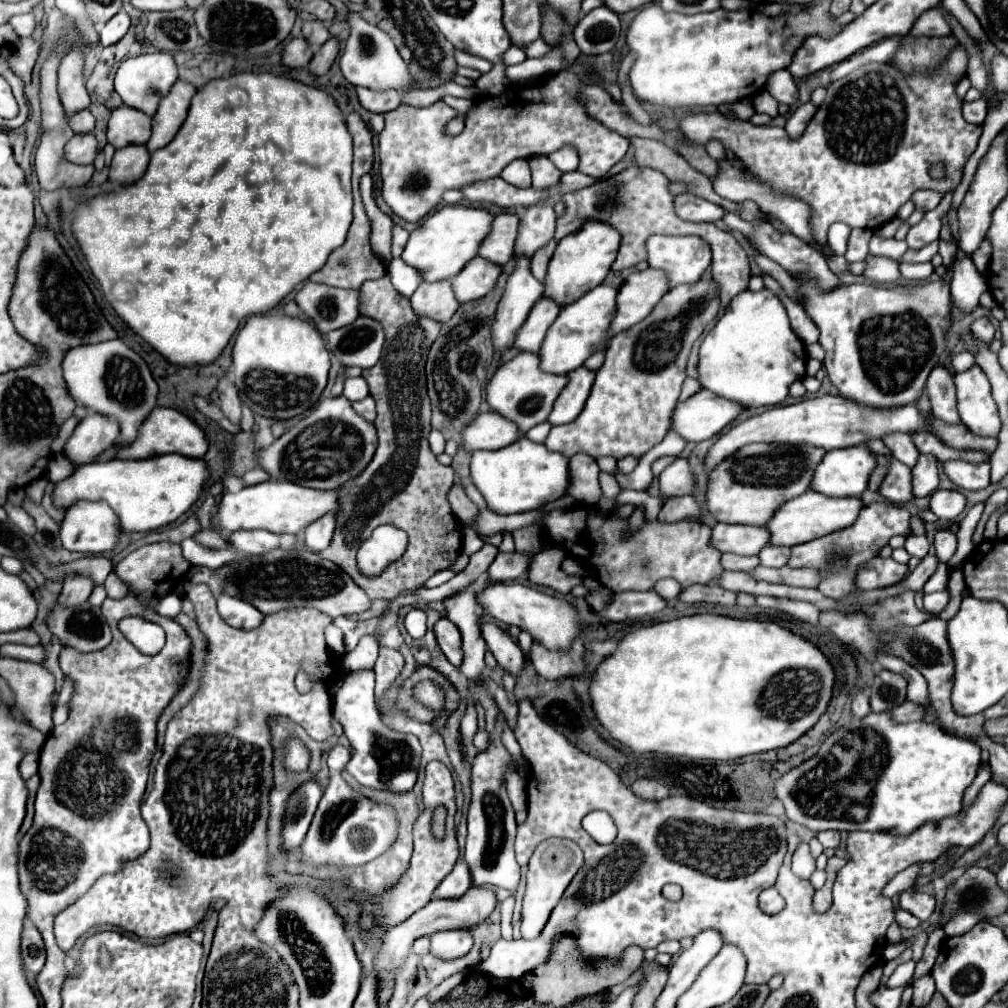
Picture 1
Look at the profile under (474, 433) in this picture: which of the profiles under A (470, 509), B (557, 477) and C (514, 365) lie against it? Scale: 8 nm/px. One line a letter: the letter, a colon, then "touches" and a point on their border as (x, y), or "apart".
A: apart
B: touches (498, 448)
C: touches (509, 420)

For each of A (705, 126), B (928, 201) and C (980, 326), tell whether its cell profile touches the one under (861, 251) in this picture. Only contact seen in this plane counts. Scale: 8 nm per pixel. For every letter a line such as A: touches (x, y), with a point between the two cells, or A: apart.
A: touches (863, 228)
B: apart
C: apart

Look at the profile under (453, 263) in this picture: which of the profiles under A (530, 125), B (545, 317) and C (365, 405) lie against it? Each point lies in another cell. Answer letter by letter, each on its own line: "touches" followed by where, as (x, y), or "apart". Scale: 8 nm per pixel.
A: touches (428, 214)
B: apart
C: apart

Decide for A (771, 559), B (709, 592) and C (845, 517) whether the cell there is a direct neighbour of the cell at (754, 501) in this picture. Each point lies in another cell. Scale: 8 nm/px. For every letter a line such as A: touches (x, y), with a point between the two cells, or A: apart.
A: apart
B: apart
C: touches (786, 502)

